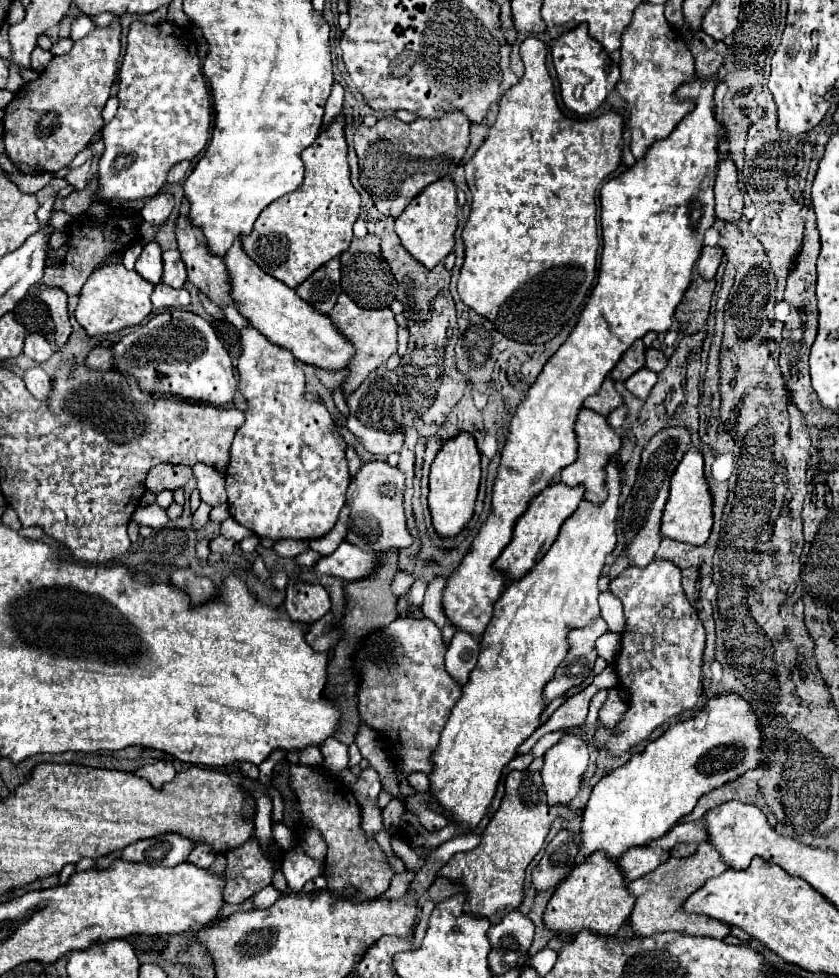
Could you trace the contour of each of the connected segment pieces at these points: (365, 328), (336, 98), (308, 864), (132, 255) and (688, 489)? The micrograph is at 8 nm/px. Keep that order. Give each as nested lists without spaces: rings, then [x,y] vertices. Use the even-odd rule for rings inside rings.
[[[340,294],[340,296],[338,296],[338,302],[336,302],[336,306],[332,308],[330,318],[332,318],[332,322],[340,328],[340,332],[356,346],[356,356],[354,356],[352,362],[348,364],[350,376],[348,376],[346,384],[342,386],[344,394],[348,396],[354,388],[358,388],[358,386],[362,384],[362,380],[364,380],[372,370],[376,370],[378,366],[382,366],[382,364],[396,352],[396,330],[398,330],[398,324],[396,324],[394,312],[392,312],[390,308],[366,310],[366,308],[356,306],[346,294]]]
[[[334,84],[334,88],[332,88],[332,94],[330,94],[330,98],[328,98],[328,102],[326,102],[326,112],[324,112],[324,124],[322,124],[322,128],[326,130],[332,122],[334,122],[334,118],[342,112],[342,100],[344,100],[344,88],[340,86],[340,84]]]
[[[298,846],[284,854],[282,870],[284,870],[288,886],[294,888],[296,892],[300,892],[308,880],[312,880],[324,872],[324,862],[306,856],[304,850]]]
[[[140,242],[130,244],[130,248],[126,248],[126,252],[124,252],[124,256],[122,256],[122,264],[124,264],[128,270],[134,270],[134,264],[136,264],[140,252],[142,252],[142,244],[140,244]]]
[[[690,448],[684,458],[680,460],[680,466],[676,468],[670,484],[670,498],[664,508],[662,516],[662,536],[688,542],[694,546],[702,546],[712,530],[712,494],[704,476],[704,456],[698,448]]]

